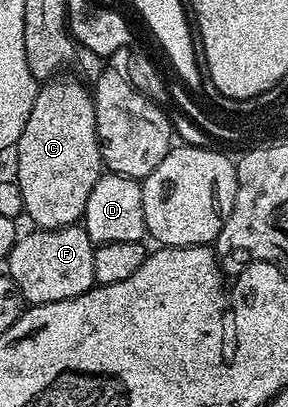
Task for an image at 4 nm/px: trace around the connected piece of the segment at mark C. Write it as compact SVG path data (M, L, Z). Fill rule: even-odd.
M55 77L39 86L36 101L32 101L32 113L24 121L24 133L20 133L16 144L18 151L18 175L16 182L22 198L25 218L30 218L35 228L51 231L61 227L73 227L85 216L88 196L96 181L104 174L104 164L98 134L96 133L96 109L89 86L74 79Z

